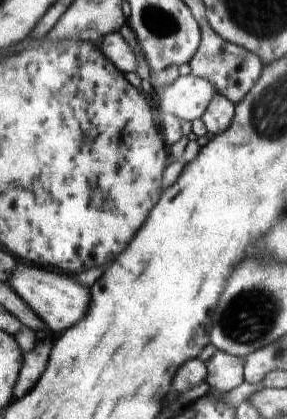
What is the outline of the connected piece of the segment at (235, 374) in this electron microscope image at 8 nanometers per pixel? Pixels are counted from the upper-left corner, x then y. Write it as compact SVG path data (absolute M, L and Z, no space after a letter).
M216 351L206 361L206 385L210 389L228 393L236 389L244 381L244 359L228 355L224 351Z

